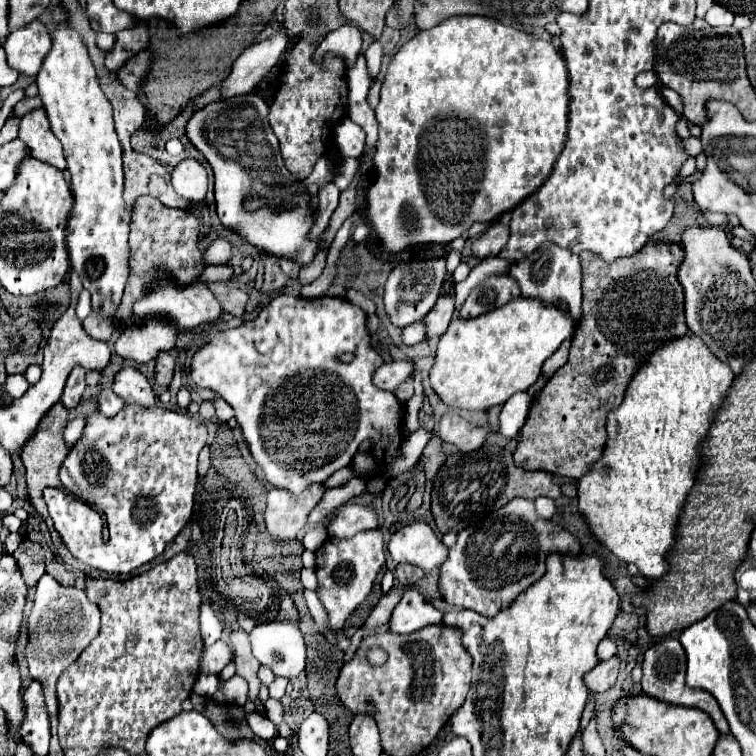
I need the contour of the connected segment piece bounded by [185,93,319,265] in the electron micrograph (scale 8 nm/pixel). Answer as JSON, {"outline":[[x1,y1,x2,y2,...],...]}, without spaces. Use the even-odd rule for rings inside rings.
{"outline":[[239,95,231,99,217,99,205,109,197,111,187,127,185,135,205,155,215,173,215,203,219,219,225,227,233,227,237,235,263,251,277,257,297,259,301,265,309,263,317,253,319,239,309,239,315,211,309,207,305,191,299,191,299,181,291,177,283,165,277,137,269,127,269,107,259,95],[247,193,261,193,265,197,281,199,283,203,297,203,295,209,277,211,279,207,263,207,247,213,243,209]]}

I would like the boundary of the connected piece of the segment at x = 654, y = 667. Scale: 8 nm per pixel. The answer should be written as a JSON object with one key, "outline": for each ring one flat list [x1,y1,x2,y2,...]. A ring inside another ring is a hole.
{"outline":[[665,639,661,643,651,645,645,651,645,661,643,661,643,679,641,679,641,687,647,695,657,697,661,701,673,703,673,705,683,705,683,707,697,707,703,709,705,713,711,715,715,727,721,733,727,733,727,719,723,719,723,711,719,711,719,705,715,703,713,695,707,695,707,691,695,691,691,687,687,687,685,683,685,667,687,667,687,657,685,651,681,647,681,643,677,639]]}

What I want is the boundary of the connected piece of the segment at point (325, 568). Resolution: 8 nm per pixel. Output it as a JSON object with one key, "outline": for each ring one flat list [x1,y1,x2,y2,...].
{"outline":[[379,529,361,531,349,539,327,539,321,549,315,551,315,573,317,573,317,597,327,611,329,623,325,631,325,639,335,643,337,631,344,628,347,617,357,609,357,605,369,595,377,571,385,564,383,535]]}

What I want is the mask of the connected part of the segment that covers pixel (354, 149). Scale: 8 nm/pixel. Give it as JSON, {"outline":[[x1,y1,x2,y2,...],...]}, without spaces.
{"outline":[[347,117,335,127,335,145,343,157,359,157,365,147,365,131]]}

